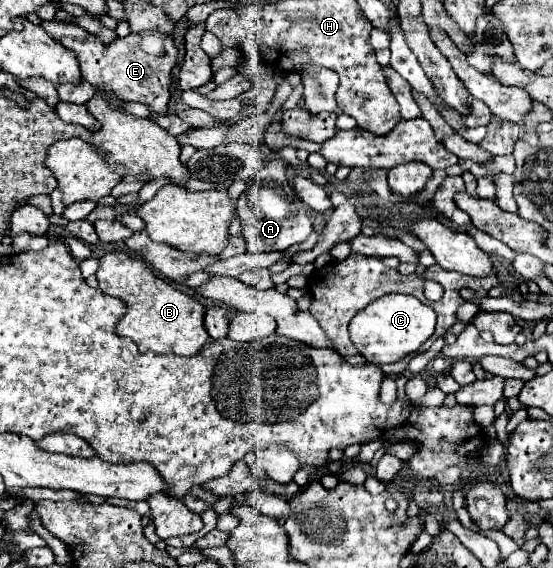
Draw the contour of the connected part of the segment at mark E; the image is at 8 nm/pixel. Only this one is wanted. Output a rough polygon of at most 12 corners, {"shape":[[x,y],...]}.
{"shape":[[171,35],[59,39],[81,75],[163,113],[179,51]]}

